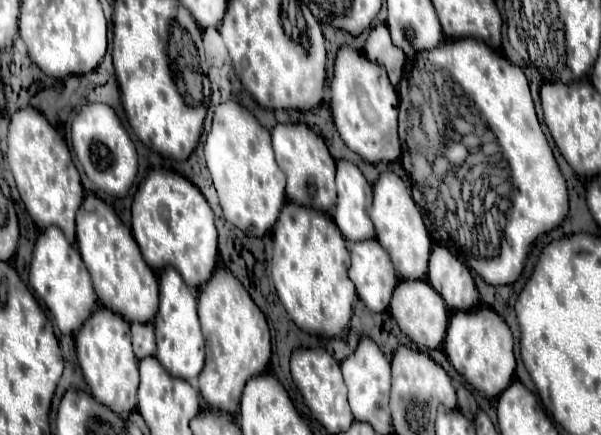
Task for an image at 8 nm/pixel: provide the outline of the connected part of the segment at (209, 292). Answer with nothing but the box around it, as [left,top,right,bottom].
[198,269,270,415]

